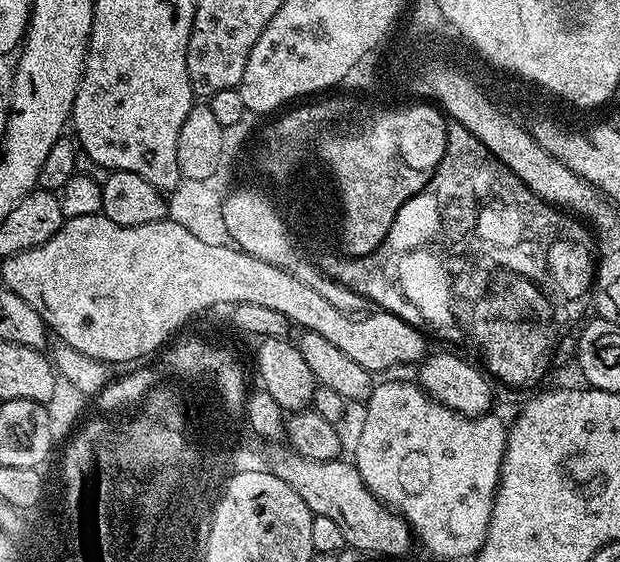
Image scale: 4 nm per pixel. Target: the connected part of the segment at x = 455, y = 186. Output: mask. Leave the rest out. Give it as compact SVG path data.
M450 120L446 124L447 143L443 151L443 159L439 159L439 167L435 167L435 175L431 175L431 179L425 184L423 191L419 191L411 199L407 199L407 203L403 203L399 215L391 223L391 231L387 231L387 235L378 249L359 257L348 255L336 257L333 251L322 252L316 258L315 264L324 277L338 281L343 287L355 291L358 297L362 299L368 298L370 302L373 300L377 304L374 306L378 310L395 314L404 322L411 323L420 329L426 329L428 334L432 335L433 333L437 338L445 341L470 340L472 345L482 354L483 363L491 363L488 372L502 386L533 385L548 371L549 365L545 360L548 359L549 352L556 347L557 340L577 320L580 322L586 316L586 314L584 315L585 308L590 308L595 280L595 259L587 259L585 243L583 243L583 237L589 233L581 231L583 227L579 227L578 219L579 247L577 247L573 241L573 231L571 231L573 225L569 221L565 221L567 211L558 209L556 205L549 205L543 199L539 199L539 195L532 193L482 141L474 141L473 138L469 137L470 133L471 131L467 131L467 127L463 127L458 121Z

